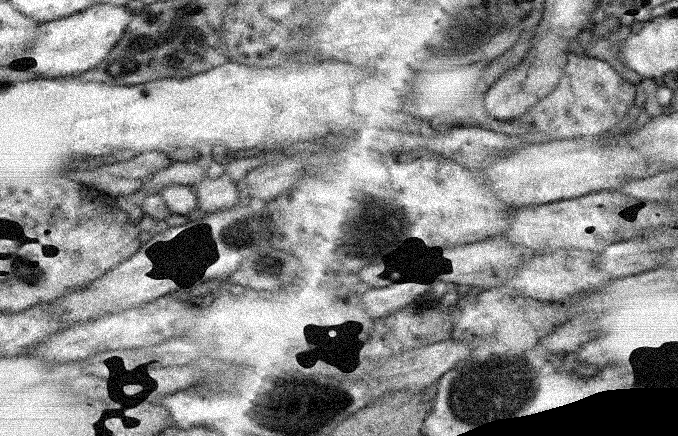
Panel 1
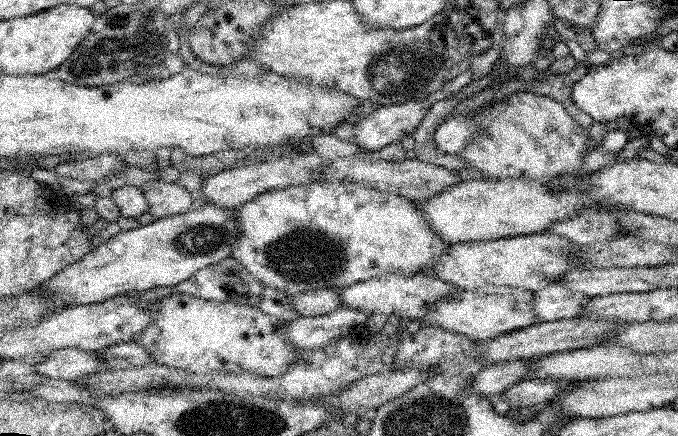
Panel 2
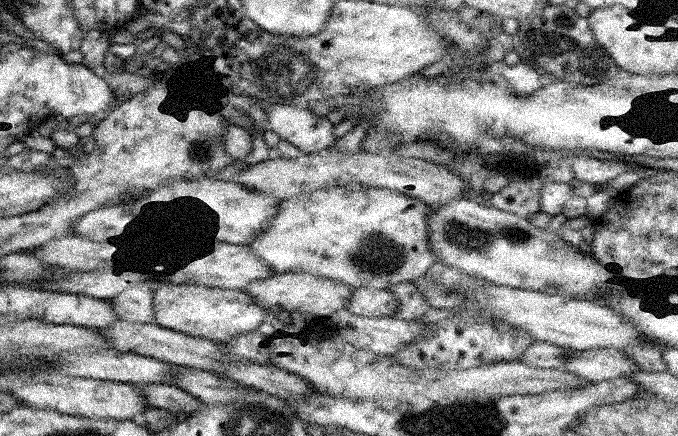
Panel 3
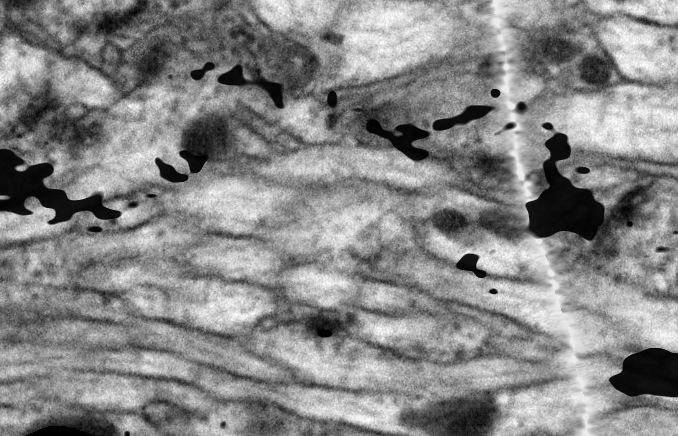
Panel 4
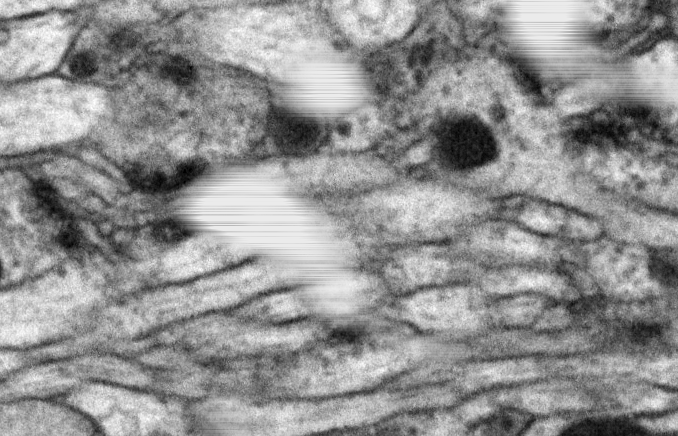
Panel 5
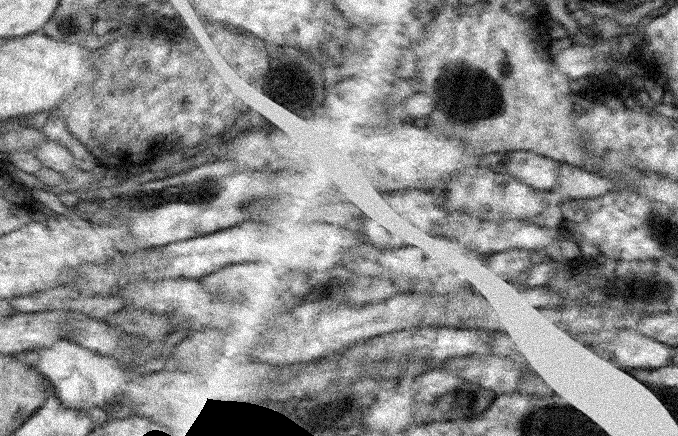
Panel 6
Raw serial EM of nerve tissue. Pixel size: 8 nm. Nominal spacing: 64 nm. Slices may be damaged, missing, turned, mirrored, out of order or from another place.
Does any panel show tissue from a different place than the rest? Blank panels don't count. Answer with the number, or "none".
none

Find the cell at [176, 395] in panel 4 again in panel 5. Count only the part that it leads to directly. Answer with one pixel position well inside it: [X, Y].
[480, 407]

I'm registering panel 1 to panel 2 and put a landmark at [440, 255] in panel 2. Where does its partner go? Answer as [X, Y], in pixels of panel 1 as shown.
[495, 220]

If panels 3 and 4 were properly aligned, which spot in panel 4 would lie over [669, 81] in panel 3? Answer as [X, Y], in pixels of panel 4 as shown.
[670, 88]

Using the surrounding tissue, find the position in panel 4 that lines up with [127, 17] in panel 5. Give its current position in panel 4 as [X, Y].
[551, 24]

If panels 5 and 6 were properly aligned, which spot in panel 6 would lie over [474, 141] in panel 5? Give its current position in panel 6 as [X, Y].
[480, 95]

